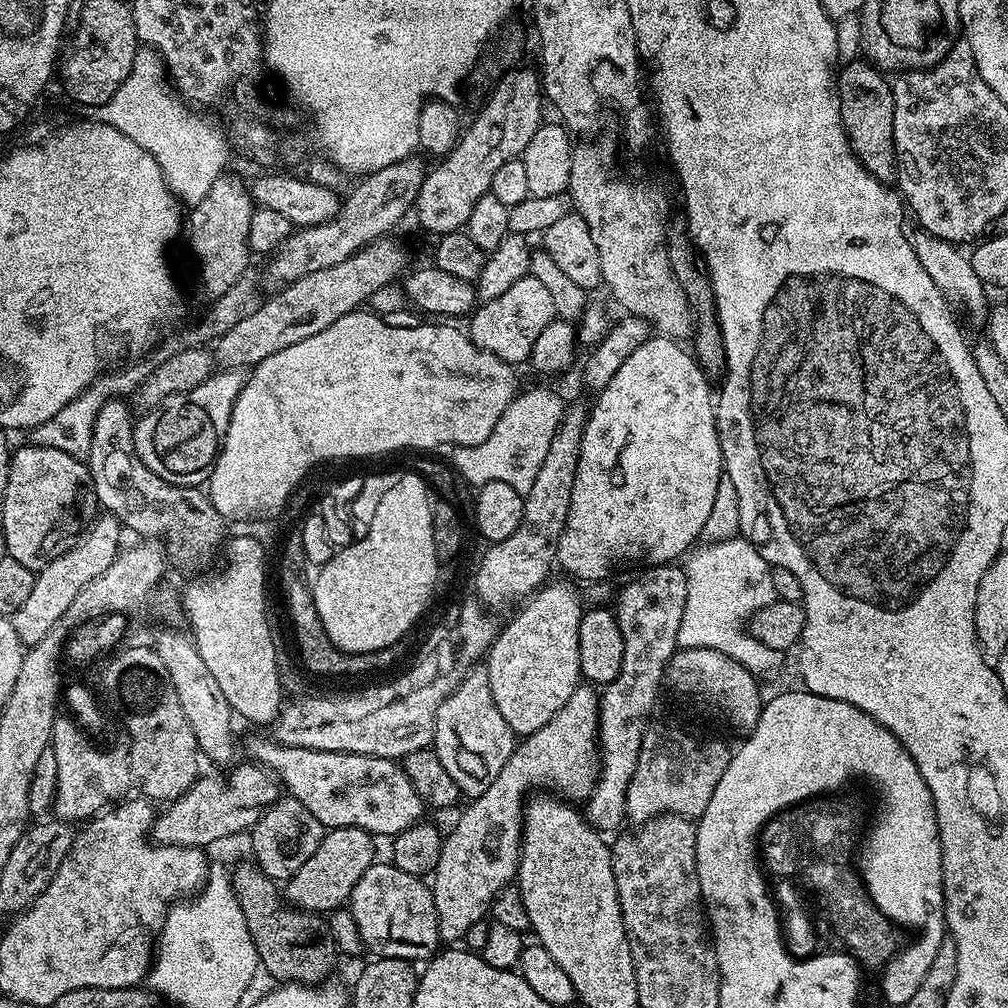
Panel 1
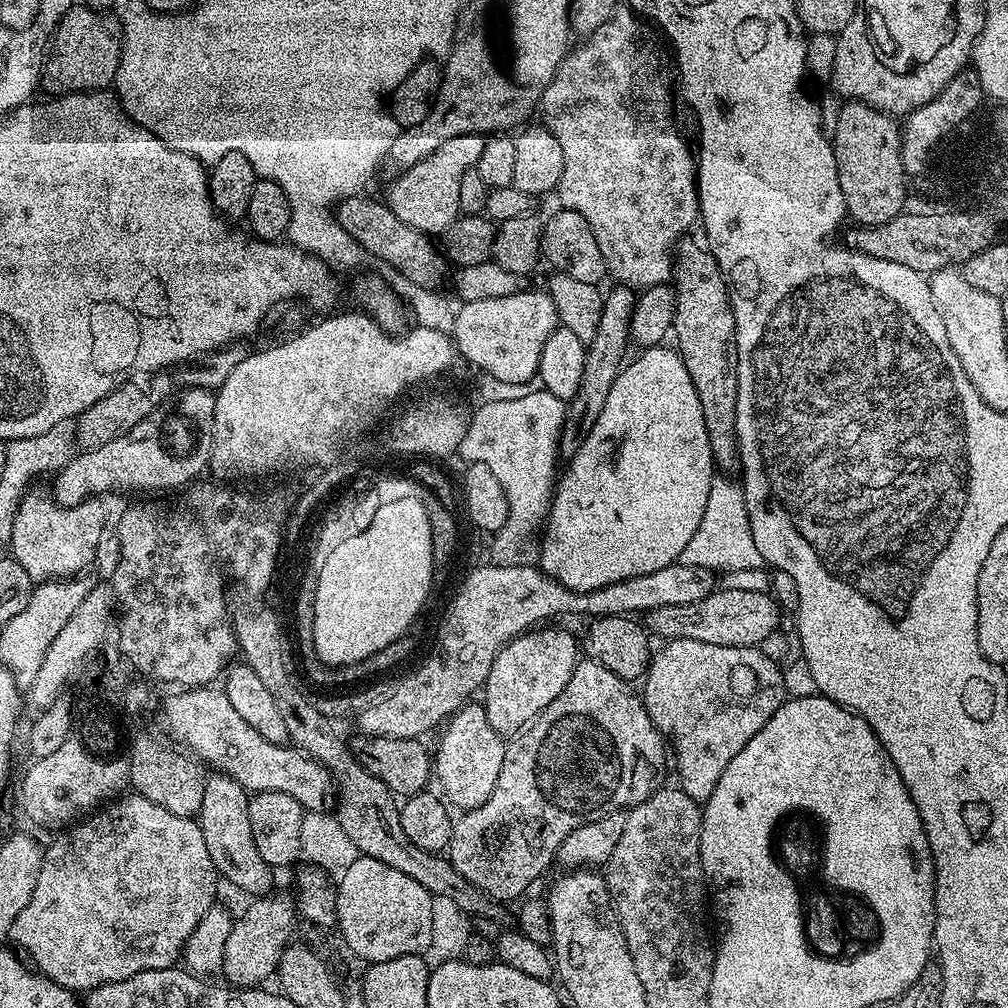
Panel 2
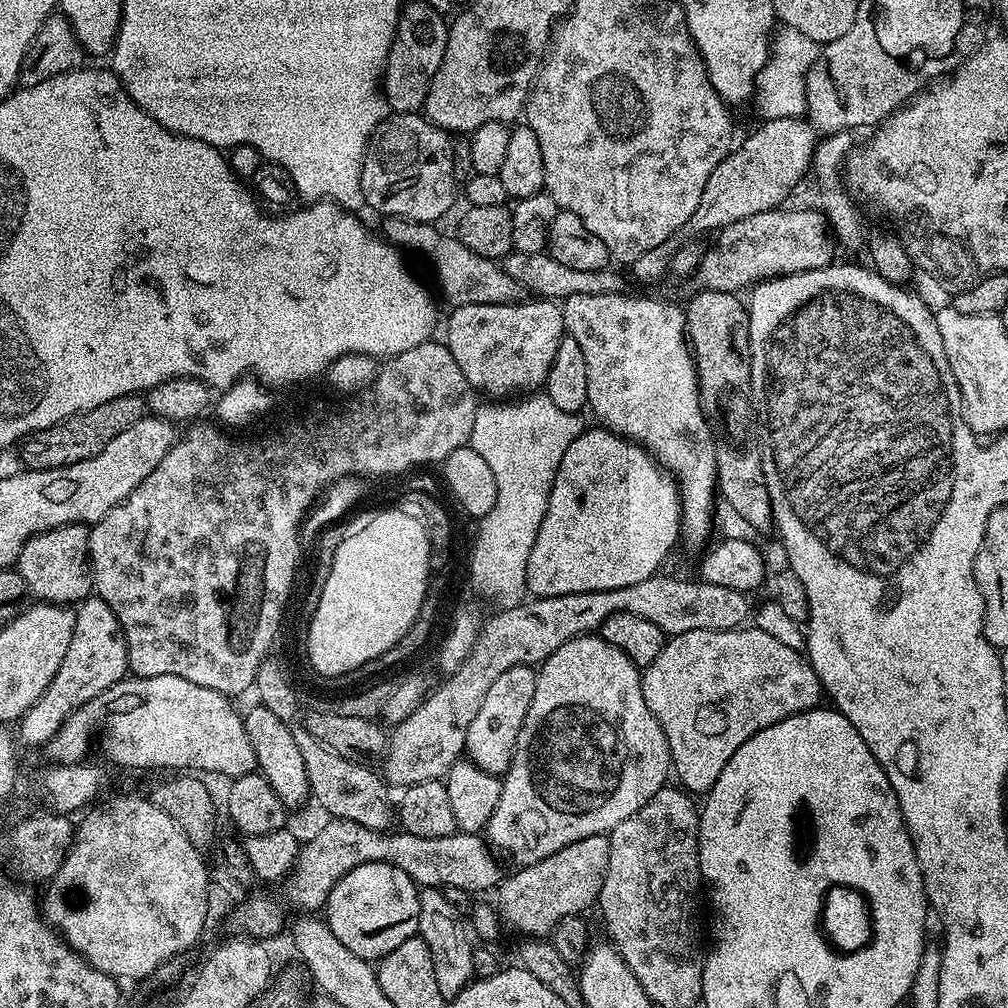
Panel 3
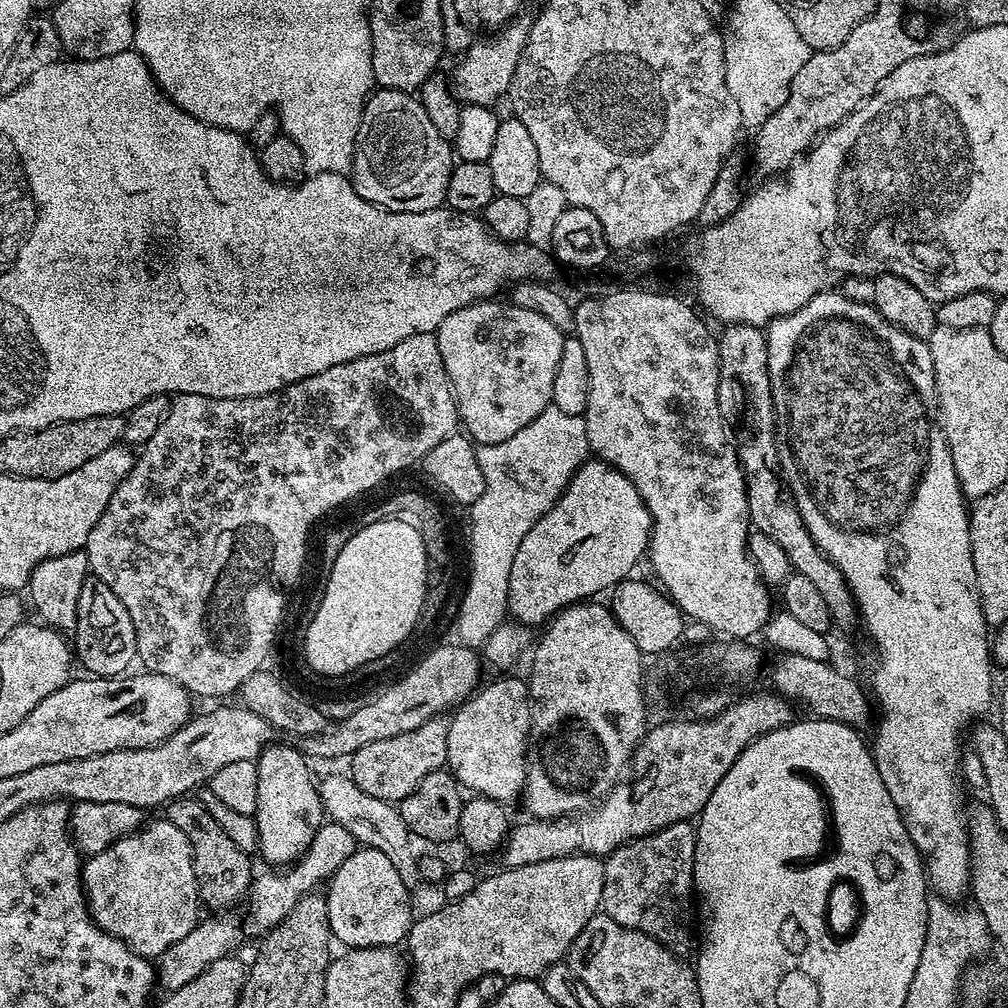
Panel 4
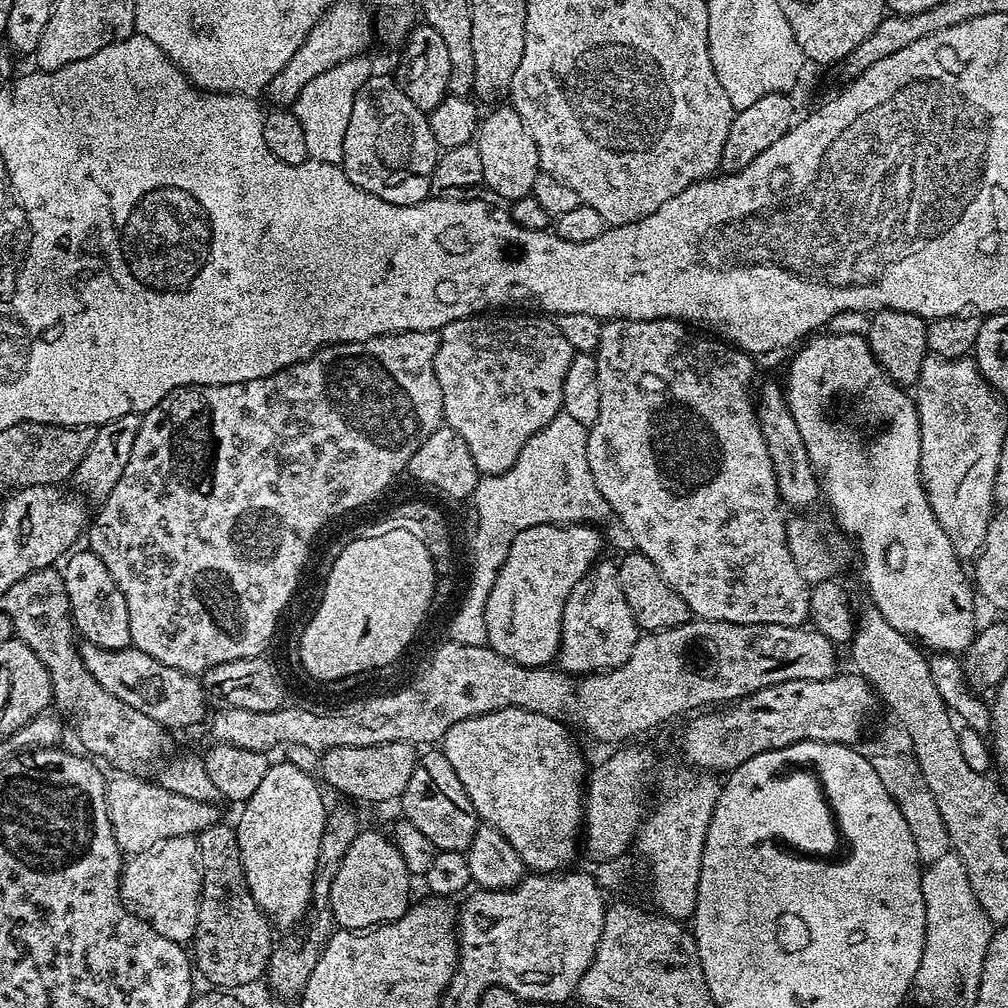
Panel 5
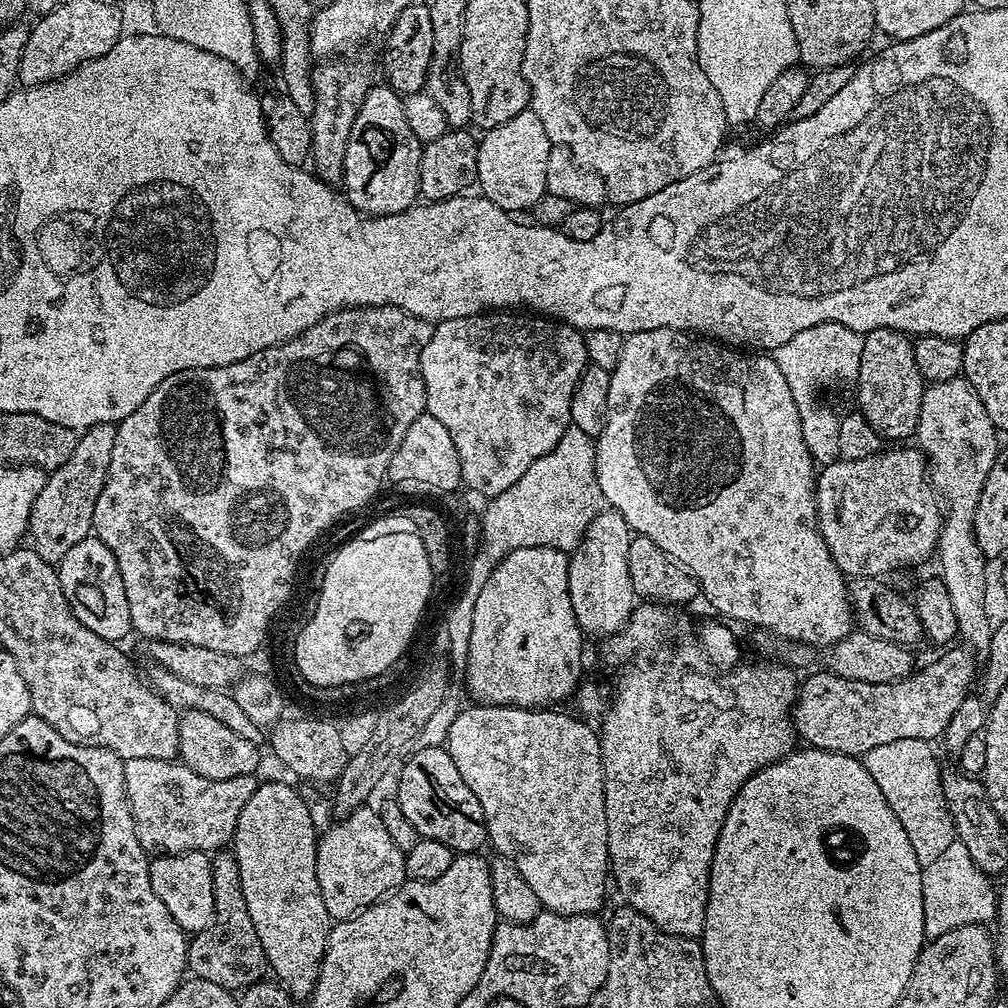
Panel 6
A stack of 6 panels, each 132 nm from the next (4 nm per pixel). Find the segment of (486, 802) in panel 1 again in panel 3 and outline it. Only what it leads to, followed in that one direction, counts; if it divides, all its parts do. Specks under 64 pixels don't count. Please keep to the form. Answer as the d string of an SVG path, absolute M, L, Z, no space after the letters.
M598 634L575 636L573 640L567 640L565 644L558 646L558 650L554 650L554 654L550 654L550 658L546 658L544 663L539 665L534 698L530 698L530 710L526 710L524 725L516 739L516 749L512 752L512 761L507 772L502 776L502 794L498 798L498 806L494 806L494 814L490 814L490 822L486 829L486 839L489 845L501 857L509 856L514 862L513 865L516 866L533 864L542 862L542 858L550 858L550 854L562 850L562 846L570 846L570 842L610 834L618 826L618 822L626 822L630 814L642 810L658 794L660 788L669 783L668 776L670 778L670 773L673 771L670 746L667 745L662 726L658 724L654 714L646 706L641 673L636 663L626 658L626 654L618 650L618 646L610 646L610 642L606 642Z

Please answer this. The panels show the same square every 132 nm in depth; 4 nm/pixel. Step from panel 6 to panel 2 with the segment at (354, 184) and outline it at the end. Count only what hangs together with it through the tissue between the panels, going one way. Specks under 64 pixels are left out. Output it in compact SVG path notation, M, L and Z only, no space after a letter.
M459 136L444 140L434 154L422 158L414 166L403 169L400 176L388 188L386 203L390 211L406 226L414 226L414 230L433 238L439 237L457 216L461 215L458 206L458 193L460 193L462 176L476 167L478 158L482 158L486 140L484 136Z

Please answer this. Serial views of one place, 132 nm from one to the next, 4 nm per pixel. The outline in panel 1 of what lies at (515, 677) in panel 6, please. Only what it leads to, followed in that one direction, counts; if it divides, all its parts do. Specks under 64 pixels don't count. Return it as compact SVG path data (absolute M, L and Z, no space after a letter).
M656 334L638 350L634 350L634 354L631 354L614 374L610 384L598 393L595 397L596 405L593 403L588 413L588 425L582 438L578 474L574 474L574 494L570 494L570 514L566 514L566 526L562 530L562 538L558 538L556 564L559 567L564 567L570 575L577 576L580 580L604 582L609 579L608 575L615 568L620 568L631 560L640 564L639 566L655 566L679 561L679 556L683 557L701 539L701 532L706 525L710 510L713 509L714 496L722 475L716 469L716 452L720 448L720 439L716 429L714 388L708 385L707 379L709 380L709 377L687 347L681 346L675 340L669 340L666 336Z

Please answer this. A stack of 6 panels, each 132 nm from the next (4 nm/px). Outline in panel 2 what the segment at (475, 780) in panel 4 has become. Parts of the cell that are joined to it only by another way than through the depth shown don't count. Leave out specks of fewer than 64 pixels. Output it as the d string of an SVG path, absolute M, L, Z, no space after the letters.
M540 626L529 630L504 645L490 666L490 674L484 679L482 703L486 710L486 718L490 718L490 726L494 726L499 736L511 738L523 732L538 713L546 710L546 706L550 706L550 702L554 702L554 698L558 698L558 694L566 690L566 682L570 682L570 674L574 674L578 663L577 637L575 640L564 628L548 627L552 626Z

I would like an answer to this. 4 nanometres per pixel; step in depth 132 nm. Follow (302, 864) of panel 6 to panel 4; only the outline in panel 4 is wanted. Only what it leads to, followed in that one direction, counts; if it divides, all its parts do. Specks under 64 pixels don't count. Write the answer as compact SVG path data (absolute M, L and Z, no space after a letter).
M269 743L256 761L258 770L258 804L256 806L256 846L258 856L268 866L291 866L314 842L314 834L325 823L317 781L308 769L309 757L299 747Z

